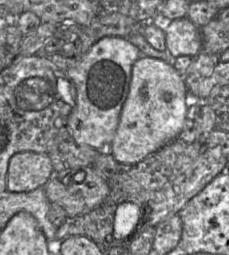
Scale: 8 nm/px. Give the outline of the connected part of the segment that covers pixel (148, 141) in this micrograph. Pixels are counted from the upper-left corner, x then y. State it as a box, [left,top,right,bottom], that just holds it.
[105,56,189,165]

